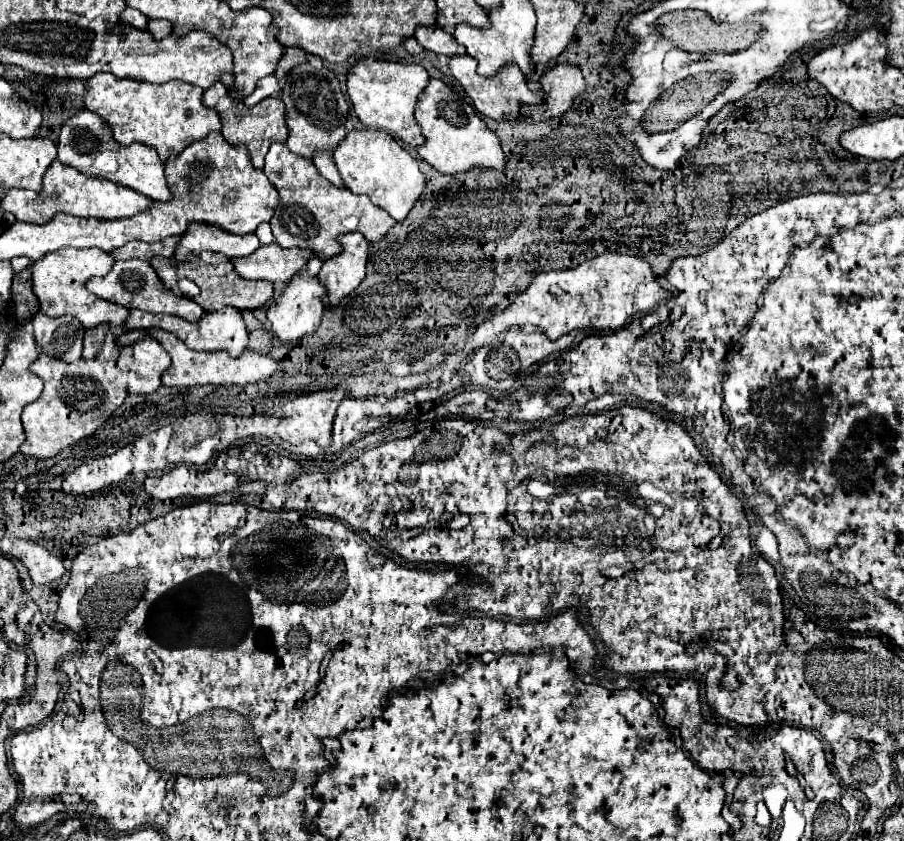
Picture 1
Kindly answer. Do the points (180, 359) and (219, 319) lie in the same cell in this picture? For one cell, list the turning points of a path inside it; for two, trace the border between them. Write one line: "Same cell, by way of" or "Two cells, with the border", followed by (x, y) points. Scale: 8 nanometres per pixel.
Two cells, with the border (177, 337), (189, 349), (200, 352), (224, 350), (231, 357), (239, 357), (246, 349)

